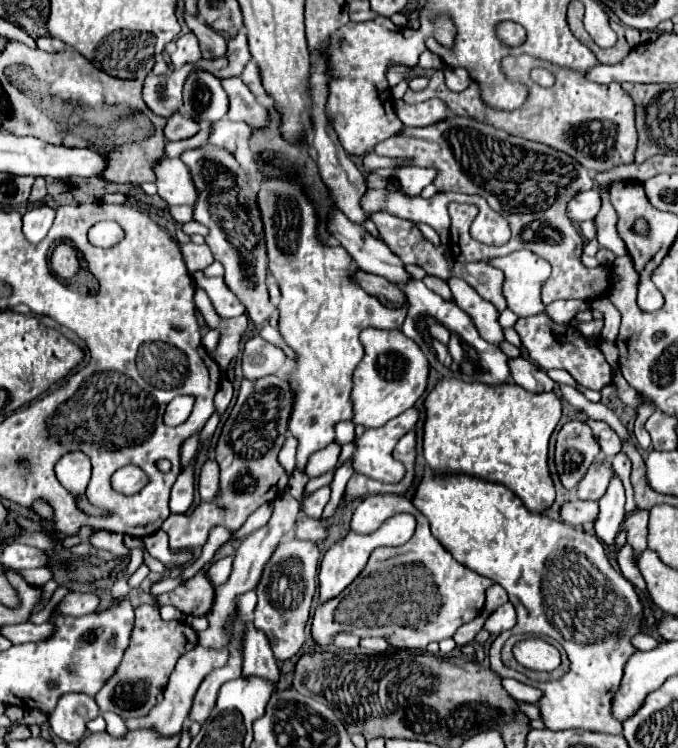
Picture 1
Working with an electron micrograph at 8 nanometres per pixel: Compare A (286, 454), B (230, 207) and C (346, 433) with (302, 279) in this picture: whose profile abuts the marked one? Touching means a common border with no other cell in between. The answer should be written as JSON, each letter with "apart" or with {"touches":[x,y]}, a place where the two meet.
{"A":{"touches":[296,448]},"B":{"touches":[262,231]},"C":{"touches":[336,424]}}

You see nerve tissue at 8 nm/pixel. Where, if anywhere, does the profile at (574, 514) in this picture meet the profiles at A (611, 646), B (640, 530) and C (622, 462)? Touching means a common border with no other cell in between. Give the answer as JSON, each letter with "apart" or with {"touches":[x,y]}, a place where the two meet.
{"A":{"touches":[571,524]},"B":"apart","C":"apart"}

